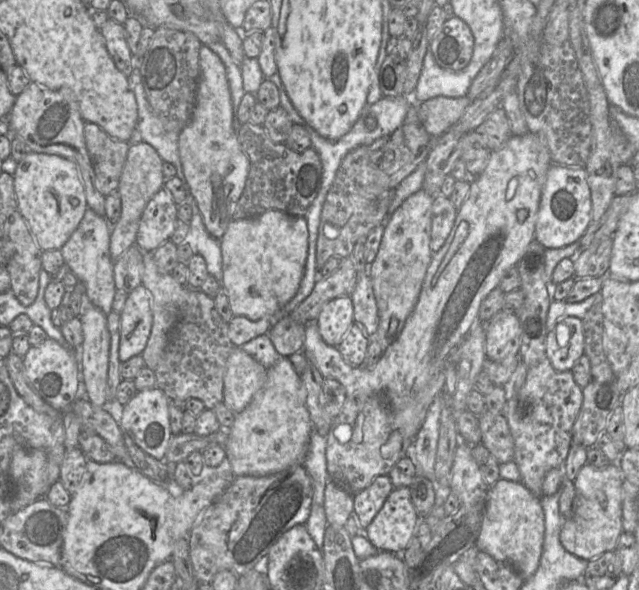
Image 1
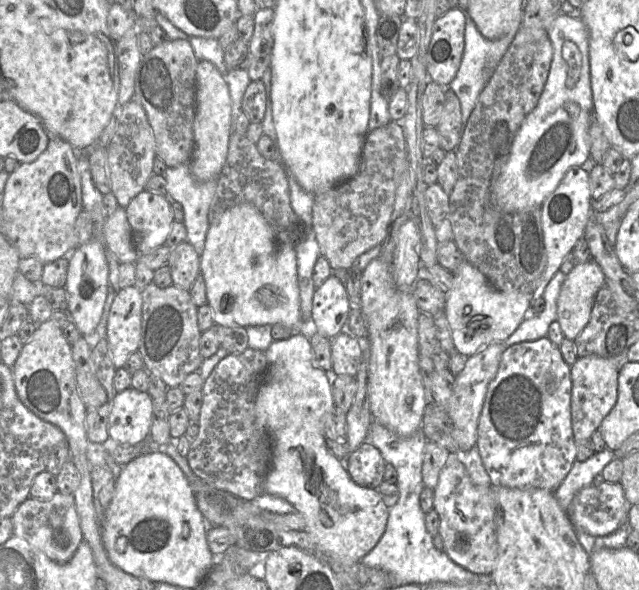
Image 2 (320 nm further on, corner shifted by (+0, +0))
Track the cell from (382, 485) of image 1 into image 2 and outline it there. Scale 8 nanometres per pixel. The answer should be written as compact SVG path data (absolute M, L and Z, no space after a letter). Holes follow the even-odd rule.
M363 442L351 452L344 464L353 482L361 487L376 489L384 481L386 462L369 442Z

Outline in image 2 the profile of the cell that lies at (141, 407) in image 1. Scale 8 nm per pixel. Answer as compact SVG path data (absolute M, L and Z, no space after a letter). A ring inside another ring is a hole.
M129 387L118 392L108 418L111 442L138 445L150 439L153 400L147 392Z

